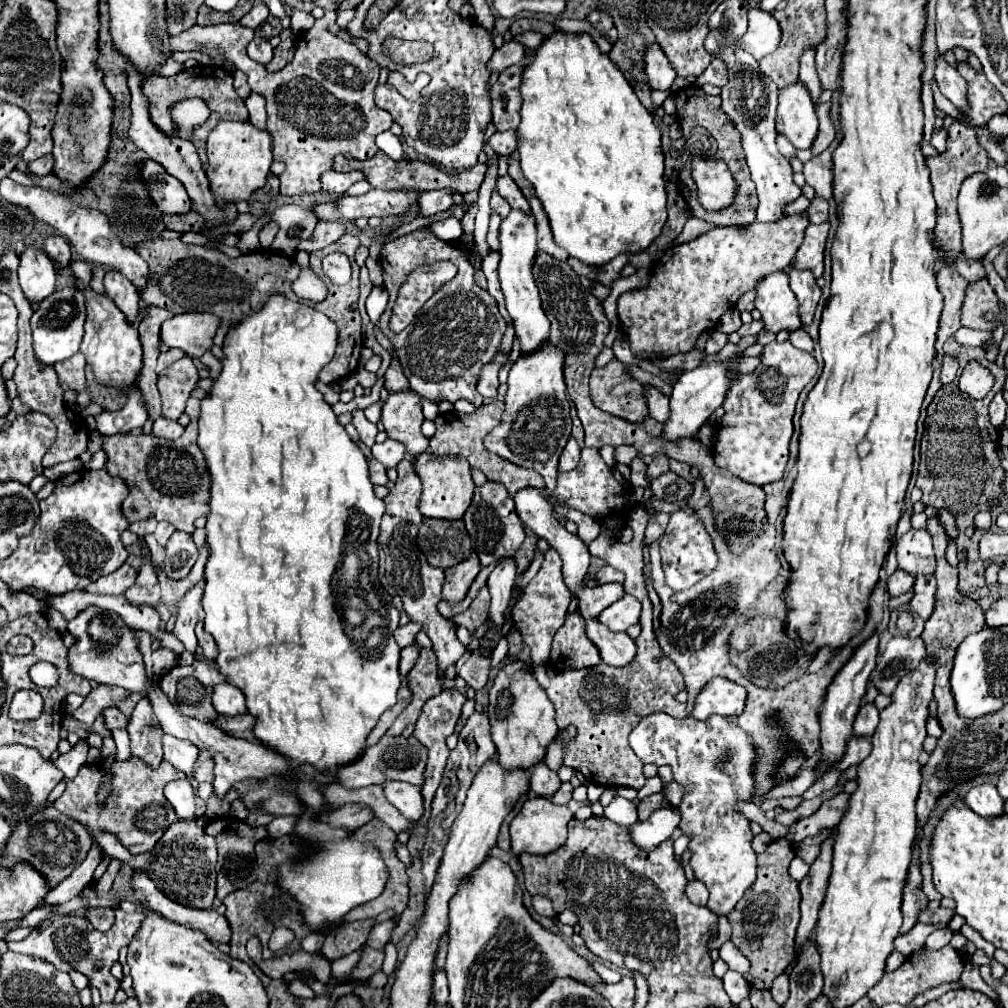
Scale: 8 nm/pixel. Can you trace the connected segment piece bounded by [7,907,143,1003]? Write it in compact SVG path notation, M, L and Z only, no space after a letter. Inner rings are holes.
M117 907L115 915L117 917L115 917L113 927L109 931L105 931L105 933L93 929L87 917L71 913L69 917L57 917L53 921L49 921L47 927L31 929L31 933L23 941L11 941L7 945L9 945L11 951L41 957L41 959L49 961L51 965L55 965L59 971L65 971L65 973L81 971L83 975L89 977L91 987L97 987L101 991L103 1003L111 1003L113 997L115 997L115 991L119 989L119 981L109 973L109 969L111 969L113 961L117 961L119 951L125 945L129 945L133 933L139 929L139 925L143 921L143 913L141 911L127 915L125 911L121 911ZM99 963L101 963L101 967L99 967Z

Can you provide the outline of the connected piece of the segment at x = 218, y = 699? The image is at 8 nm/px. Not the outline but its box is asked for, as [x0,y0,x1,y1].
[213,683,247,715]

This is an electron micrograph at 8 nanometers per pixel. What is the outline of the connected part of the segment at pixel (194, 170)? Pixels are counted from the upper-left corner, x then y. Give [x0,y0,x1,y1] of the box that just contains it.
[123,57,237,227]

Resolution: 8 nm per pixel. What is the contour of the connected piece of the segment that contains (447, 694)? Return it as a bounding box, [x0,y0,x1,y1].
[413,689,467,827]

